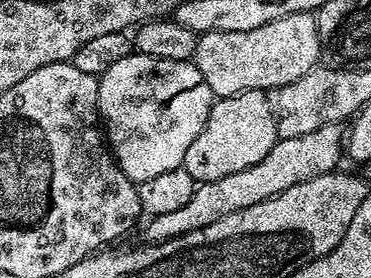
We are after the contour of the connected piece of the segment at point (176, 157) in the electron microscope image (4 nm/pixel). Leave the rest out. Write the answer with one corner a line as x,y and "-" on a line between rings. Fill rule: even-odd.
133,51
126,59
118,59
114,67
101,73
98,80
98,108
117,167
134,183
155,179
166,171
181,168
190,143
198,139
198,131
202,131
212,110
214,95
210,91
210,83
202,79
202,71
198,71
192,61
154,59

